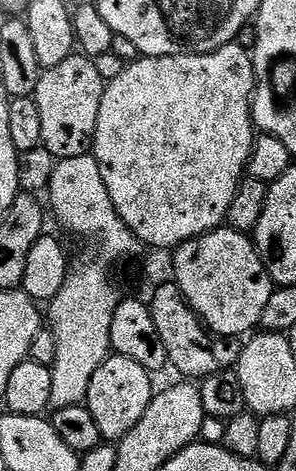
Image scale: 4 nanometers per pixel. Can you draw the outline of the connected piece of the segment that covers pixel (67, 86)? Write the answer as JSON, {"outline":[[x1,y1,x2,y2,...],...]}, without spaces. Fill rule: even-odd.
{"outline":[[79,52,61,60,57,68,49,68,40,73,33,97,41,116,42,147,55,160,76,158,92,149,104,85,95,61]]}

